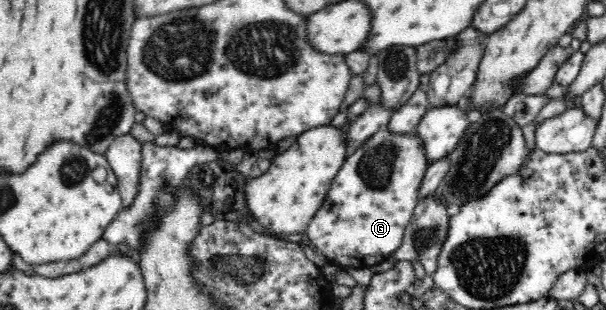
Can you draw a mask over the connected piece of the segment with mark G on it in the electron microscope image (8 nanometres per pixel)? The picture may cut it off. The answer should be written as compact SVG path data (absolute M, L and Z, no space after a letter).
M388 125L382 127L358 149L354 149L332 180L324 203L308 224L306 237L315 245L317 251L322 251L322 255L341 270L348 267L354 269L372 267L392 255L393 251L402 244L406 227L419 202L421 181L428 167L425 152L418 134L392 134L388 130Z

